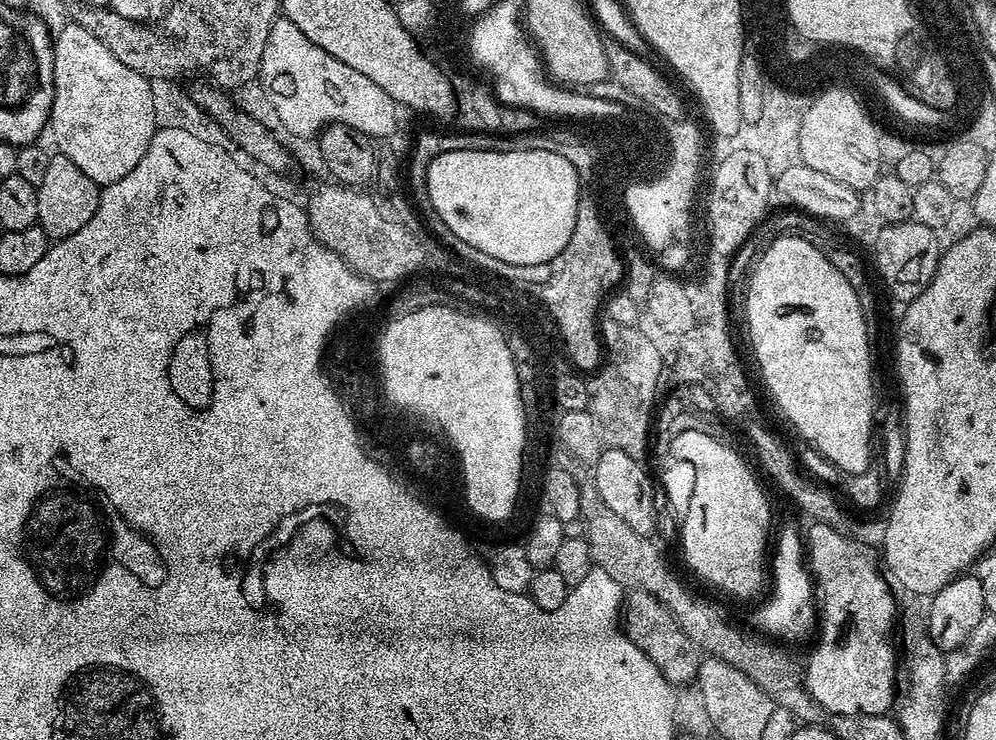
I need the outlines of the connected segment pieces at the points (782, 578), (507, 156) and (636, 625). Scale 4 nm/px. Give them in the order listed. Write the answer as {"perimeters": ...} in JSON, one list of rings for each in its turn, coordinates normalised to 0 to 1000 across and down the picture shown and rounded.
{"perimeters":[[[[787,714],[783,720],[778,720],[777,739],[773,746],[773,795],[775,789],[775,801],[772,803],[771,811],[767,811],[759,822],[755,838],[759,842],[758,853],[764,861],[774,862],[779,868],[791,868],[787,865],[807,865],[811,858],[816,858],[817,845],[821,838],[821,822],[817,815],[817,784],[813,777],[812,764],[809,761],[808,731],[795,714]]],[[[456,203],[455,205],[442,208],[440,214],[436,214],[436,219],[432,219],[428,242],[431,251],[432,273],[436,278],[440,295],[444,295],[448,305],[460,322],[468,327],[469,331],[474,332],[476,338],[482,338],[484,343],[490,343],[493,349],[502,350],[508,355],[516,355],[520,359],[552,354],[552,349],[560,345],[568,332],[568,327],[572,327],[572,316],[578,304],[578,285],[584,278],[581,238],[577,232],[576,224],[568,214],[562,208],[553,207],[552,203],[524,203],[522,207],[486,207],[480,203]]],[[[634,799],[624,819],[624,847],[646,886],[661,901],[663,909],[676,927],[689,927],[702,912],[704,888],[699,872],[680,843],[671,824],[653,801]]]]}

